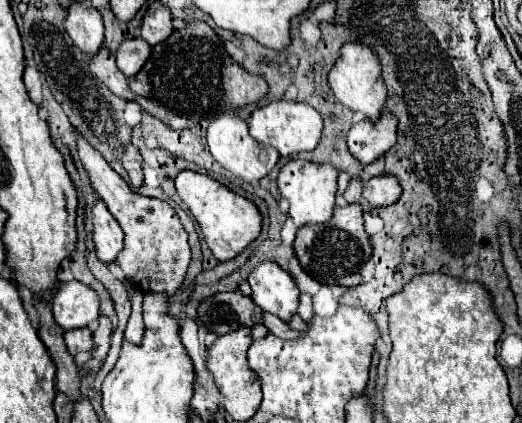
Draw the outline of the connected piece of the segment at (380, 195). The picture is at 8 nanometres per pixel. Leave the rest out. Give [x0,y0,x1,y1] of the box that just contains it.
[362,175,402,209]

